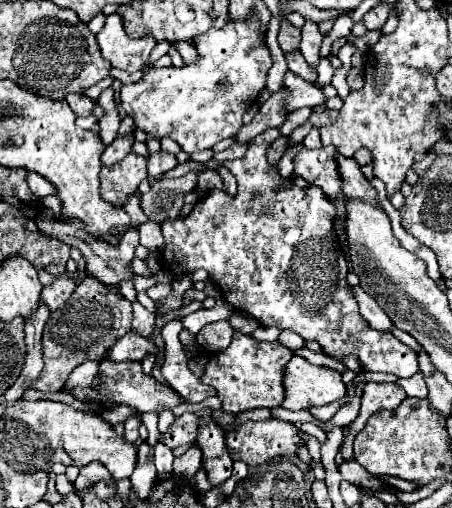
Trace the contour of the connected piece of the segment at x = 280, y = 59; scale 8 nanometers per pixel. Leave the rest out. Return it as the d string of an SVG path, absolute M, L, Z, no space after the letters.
M272 16L269 22L266 38L266 44L273 60L273 65L268 72L266 80L266 88L271 92L271 94L277 92L277 90L282 86L284 75L288 71L285 54L280 49L278 43L280 18L281 16Z

